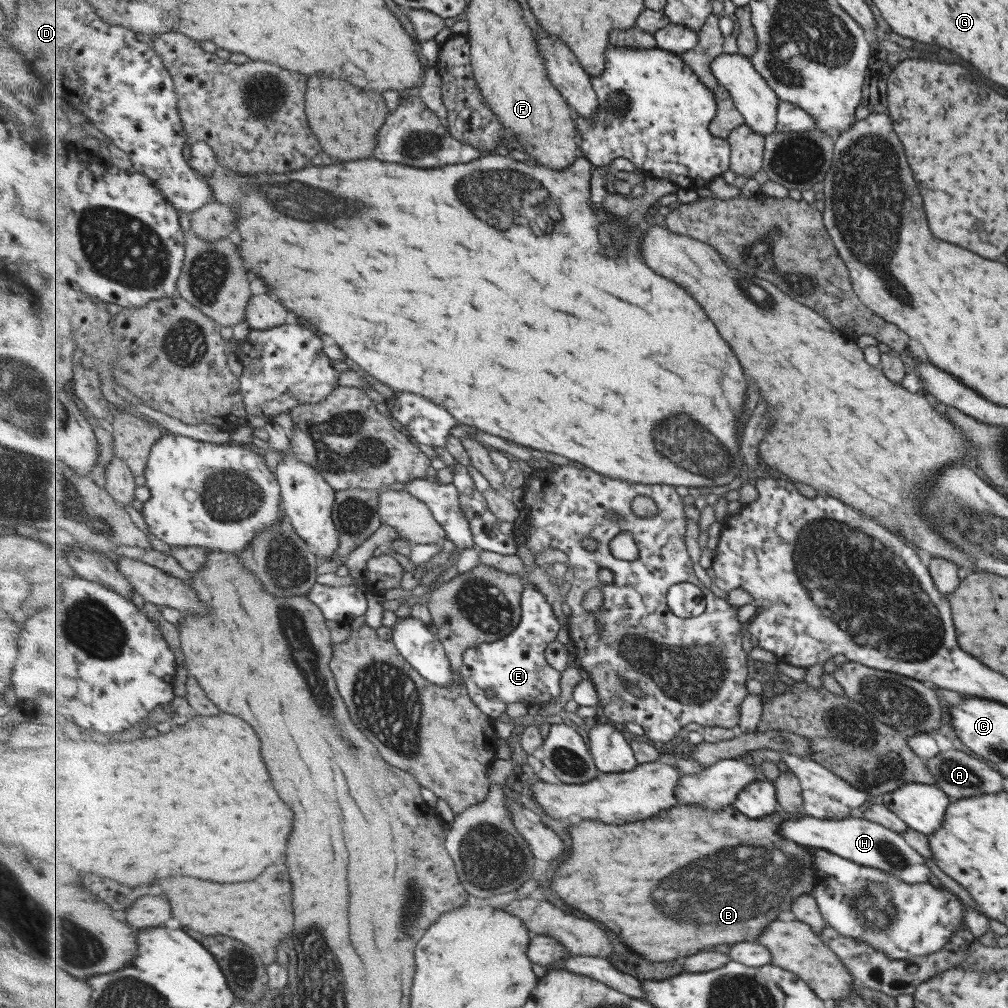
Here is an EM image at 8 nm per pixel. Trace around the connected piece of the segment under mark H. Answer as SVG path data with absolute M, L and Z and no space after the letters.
M859 813L845 817L839 822L817 819L807 814L793 816L781 824L779 833L785 835L787 840L797 841L806 847L821 848L836 853L837 856L844 857L854 864L887 872L905 884L928 882L931 876L929 868L924 864L924 858L915 852L900 834L890 831L875 821L865 820Z

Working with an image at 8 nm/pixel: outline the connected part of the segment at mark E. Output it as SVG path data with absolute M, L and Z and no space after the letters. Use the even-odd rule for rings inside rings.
M527 585L522 596L522 620L517 629L501 640L480 642L464 653L460 673L471 700L487 717L496 720L505 712L505 706L514 702L541 706L561 698L561 671L553 668L546 658L549 644L555 641L561 628L547 598L535 586ZM484 690L492 690L493 697L489 698Z

